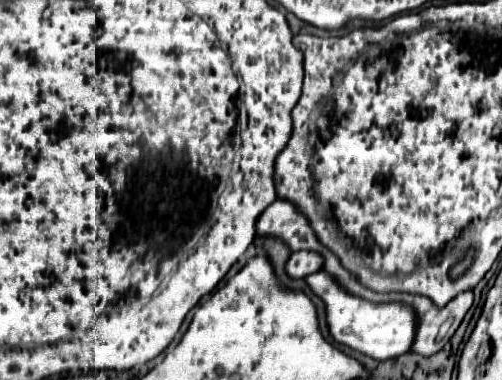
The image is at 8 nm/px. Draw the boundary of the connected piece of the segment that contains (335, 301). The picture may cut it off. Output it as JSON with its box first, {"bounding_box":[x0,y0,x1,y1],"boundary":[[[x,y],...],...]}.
{"bounding_box":[305,271,415,361],"boundary":[[[317,271],[309,277],[305,277],[309,289],[325,303],[325,315],[327,315],[327,327],[331,337],[347,345],[375,361],[381,359],[393,359],[397,355],[403,355],[411,349],[413,337],[415,337],[415,313],[409,305],[403,303],[369,303],[359,297],[353,297],[345,293],[325,271]]]}

